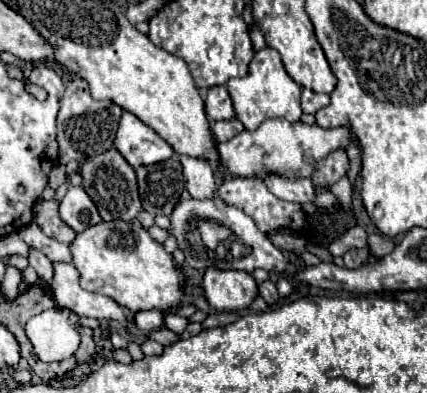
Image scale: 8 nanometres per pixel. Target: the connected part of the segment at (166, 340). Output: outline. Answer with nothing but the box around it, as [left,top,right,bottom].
[149,328,181,346]

